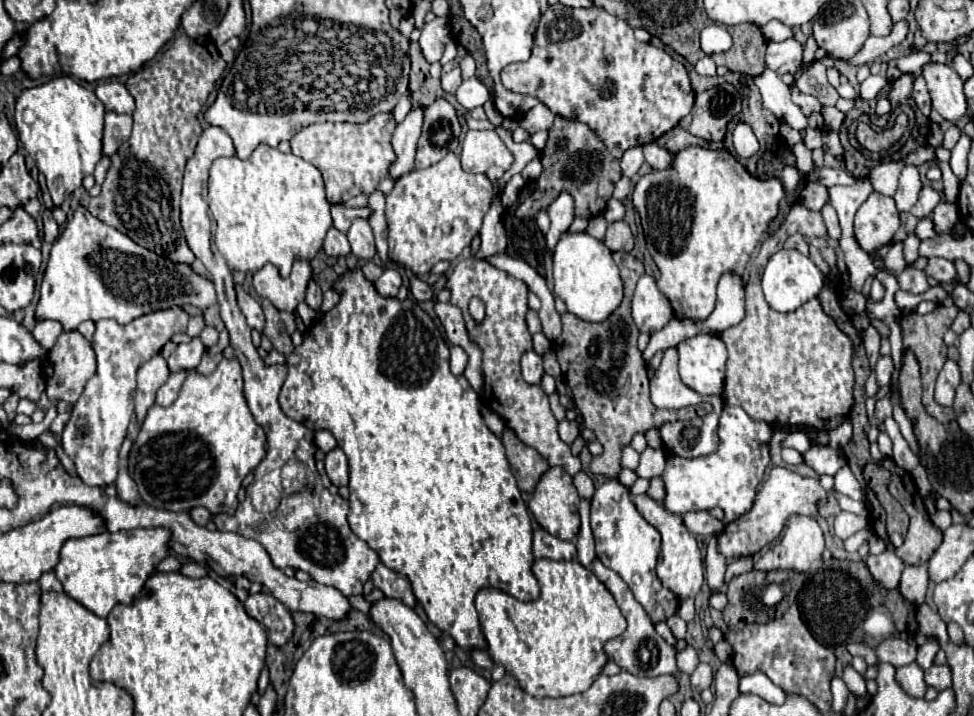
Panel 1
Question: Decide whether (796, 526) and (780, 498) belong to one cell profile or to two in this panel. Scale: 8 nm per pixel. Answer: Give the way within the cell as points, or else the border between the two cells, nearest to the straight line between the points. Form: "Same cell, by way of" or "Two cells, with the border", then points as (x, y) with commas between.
Two cells, with the border (752, 556), (761, 549), (767, 548), (779, 537), (784, 524), (792, 514), (798, 513), (815, 517)

